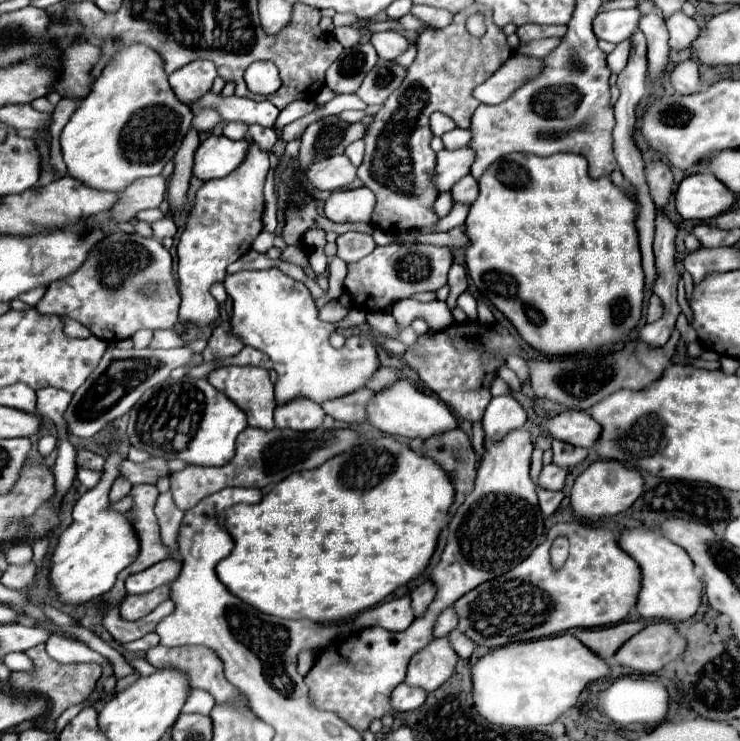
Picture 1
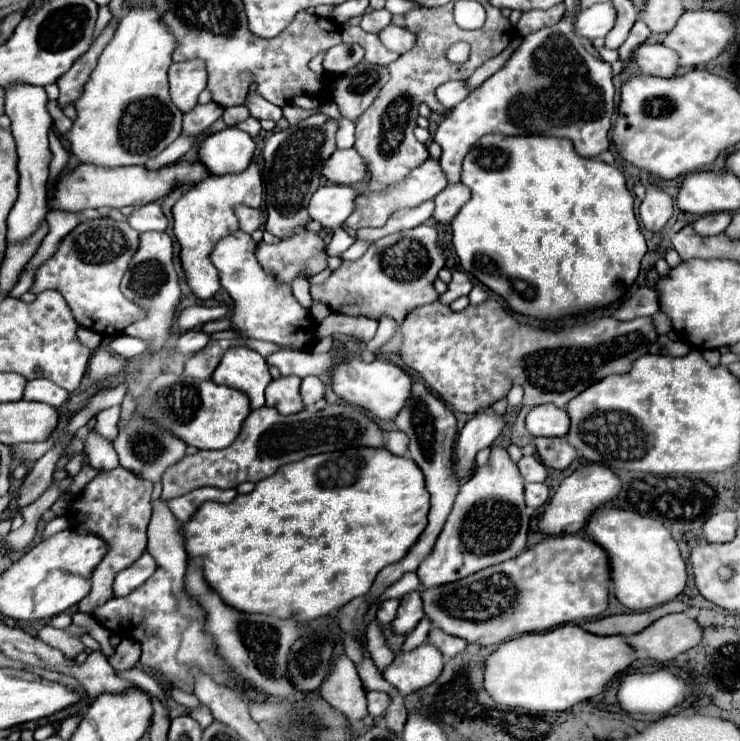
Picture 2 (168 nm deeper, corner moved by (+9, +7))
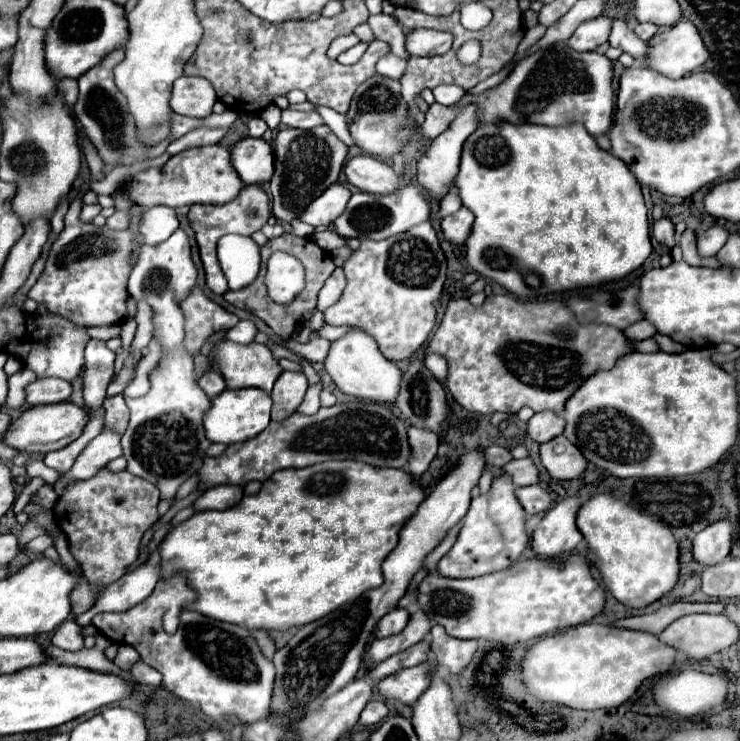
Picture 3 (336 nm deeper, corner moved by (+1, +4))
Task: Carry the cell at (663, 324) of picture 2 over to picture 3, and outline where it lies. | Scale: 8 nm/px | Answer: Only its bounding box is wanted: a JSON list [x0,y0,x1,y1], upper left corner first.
[624,321,656,339]

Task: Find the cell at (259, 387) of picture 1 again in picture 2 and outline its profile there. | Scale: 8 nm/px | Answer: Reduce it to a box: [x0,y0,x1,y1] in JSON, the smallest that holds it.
[212,348,272,408]

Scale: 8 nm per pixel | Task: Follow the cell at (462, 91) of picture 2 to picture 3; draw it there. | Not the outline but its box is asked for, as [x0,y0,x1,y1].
[432,85,464,105]

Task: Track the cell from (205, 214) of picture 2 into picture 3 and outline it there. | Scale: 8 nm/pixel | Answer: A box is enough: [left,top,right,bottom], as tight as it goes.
[188,185,270,295]

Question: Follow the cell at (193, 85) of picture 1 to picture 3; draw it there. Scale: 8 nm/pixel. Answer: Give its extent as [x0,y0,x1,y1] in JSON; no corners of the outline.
[170,77,216,119]

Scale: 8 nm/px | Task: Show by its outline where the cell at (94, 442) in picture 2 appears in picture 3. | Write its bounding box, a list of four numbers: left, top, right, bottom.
[104,395,130,433]

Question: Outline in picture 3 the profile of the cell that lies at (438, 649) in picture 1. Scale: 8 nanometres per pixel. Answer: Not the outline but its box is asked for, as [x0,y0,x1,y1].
[378,661,434,705]

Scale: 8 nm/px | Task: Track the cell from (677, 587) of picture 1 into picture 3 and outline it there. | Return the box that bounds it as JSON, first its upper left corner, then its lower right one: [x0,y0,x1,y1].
[576,495,678,607]

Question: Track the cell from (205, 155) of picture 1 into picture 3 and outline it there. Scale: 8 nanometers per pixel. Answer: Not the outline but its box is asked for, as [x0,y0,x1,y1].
[230,139,274,185]

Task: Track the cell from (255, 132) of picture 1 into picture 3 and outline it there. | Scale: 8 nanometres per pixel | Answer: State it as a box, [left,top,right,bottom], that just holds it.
[248,115,268,137]

